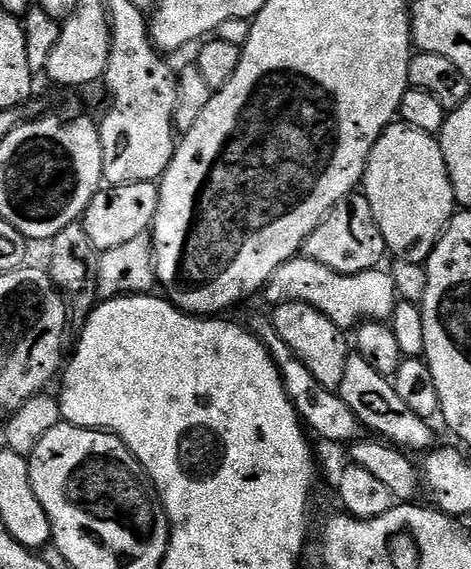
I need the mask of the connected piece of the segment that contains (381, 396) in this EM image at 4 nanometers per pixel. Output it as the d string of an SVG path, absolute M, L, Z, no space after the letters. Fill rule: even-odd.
M353 353L346 360L339 394L343 401L347 401L347 405L351 405L351 413L359 417L361 426L366 432L409 453L414 453L413 451L425 453L434 446L430 424L415 413L411 413L411 409L407 409L407 404L399 398L399 393L395 393L392 382L375 369L371 369L371 365L367 365L367 361L363 361L361 355Z

